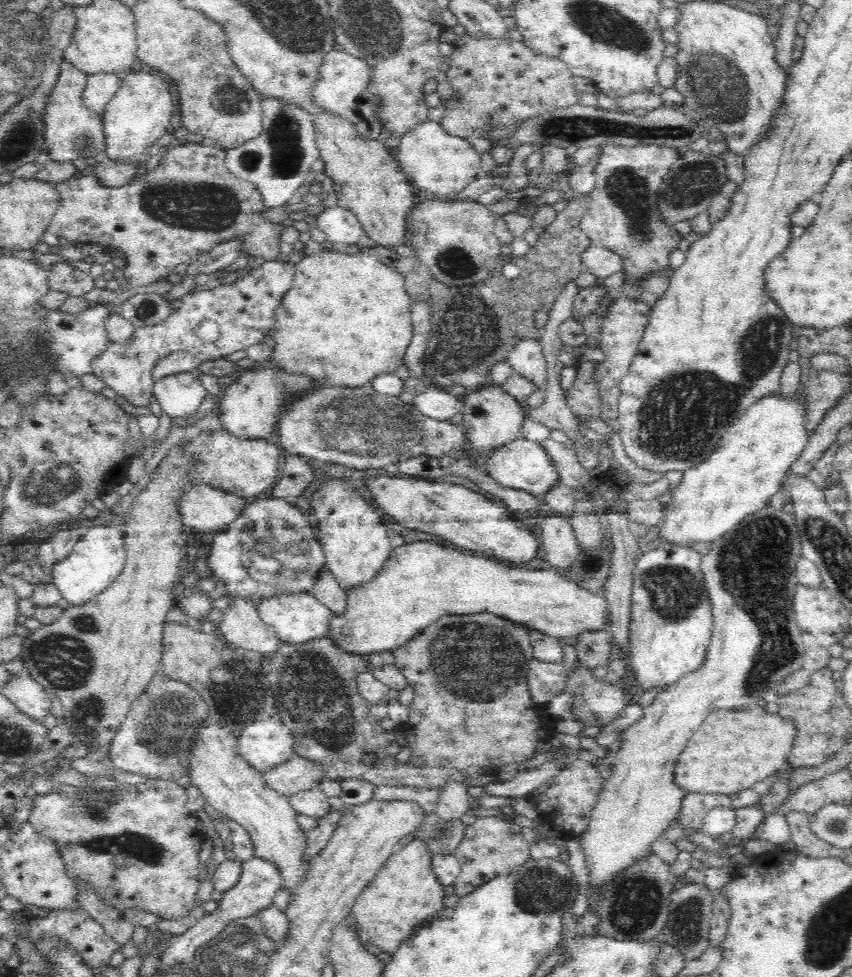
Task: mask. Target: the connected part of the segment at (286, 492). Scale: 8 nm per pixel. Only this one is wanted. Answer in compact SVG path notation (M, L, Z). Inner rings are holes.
M284 454L279 467L276 484L272 484L272 498L280 498L294 505L296 498L304 492L312 480L312 469L306 459L299 455Z

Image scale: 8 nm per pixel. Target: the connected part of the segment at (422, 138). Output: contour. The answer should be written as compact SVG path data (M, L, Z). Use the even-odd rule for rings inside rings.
M426 121L419 124L410 132L403 134L400 143L394 152L395 159L399 164L400 170L405 174L408 182L411 183L416 192L428 192L434 195L437 200L458 201L463 190L476 180L481 171L480 153L477 153L463 137L449 137L441 130L441 124L435 121Z

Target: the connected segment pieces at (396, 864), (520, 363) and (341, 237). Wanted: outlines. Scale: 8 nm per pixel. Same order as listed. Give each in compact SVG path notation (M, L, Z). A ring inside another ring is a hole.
M413 839L405 847L397 847L382 865L376 877L356 896L351 914L366 934L367 941L384 952L395 953L400 945L425 920L444 909L444 887L433 872L433 852L428 845Z
M541 336L522 338L508 352L507 361L514 372L529 378L543 389L547 379L547 360L540 339Z
M327 204L326 209L316 215L315 226L325 232L328 241L344 245L357 243L360 236L365 233L364 227L355 213L341 205L332 207Z

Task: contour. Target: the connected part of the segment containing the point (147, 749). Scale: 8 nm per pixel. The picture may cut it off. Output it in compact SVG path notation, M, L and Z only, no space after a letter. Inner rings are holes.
M165 674L154 675L147 684L144 692L134 701L131 711L127 714L120 736L116 736L112 744L112 761L120 771L126 771L142 777L178 781L192 772L192 758L194 758L198 736L206 727L212 726L217 717L208 715L208 704L204 704L204 697L186 681Z

